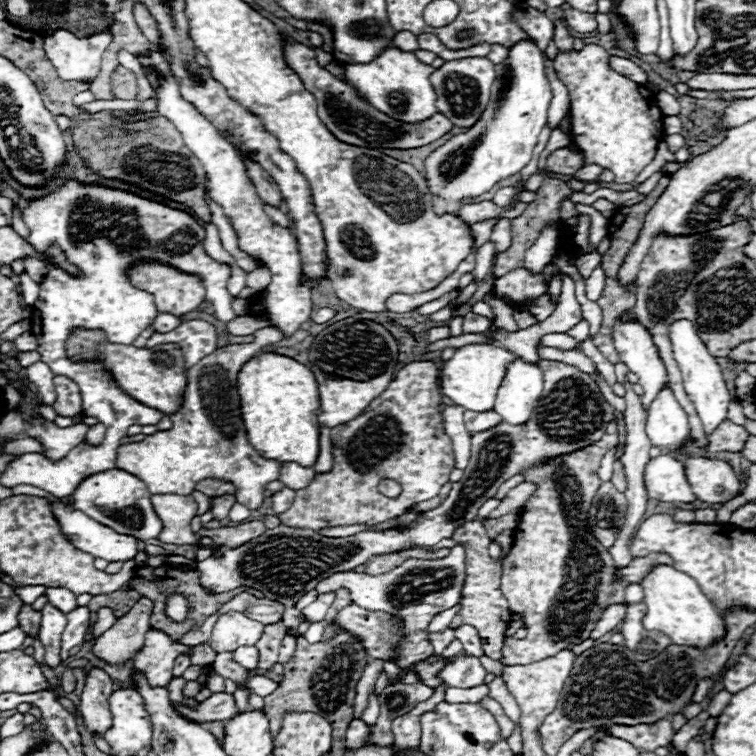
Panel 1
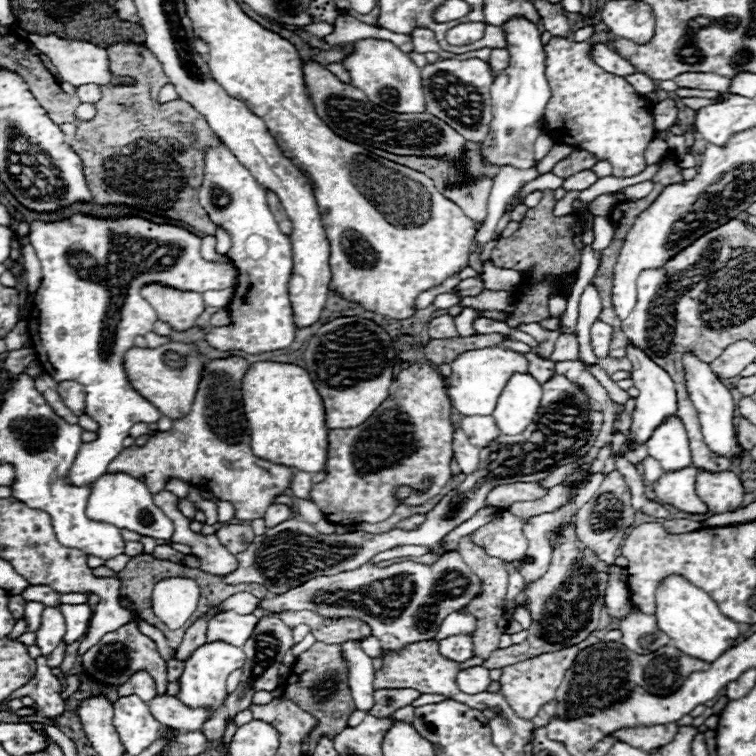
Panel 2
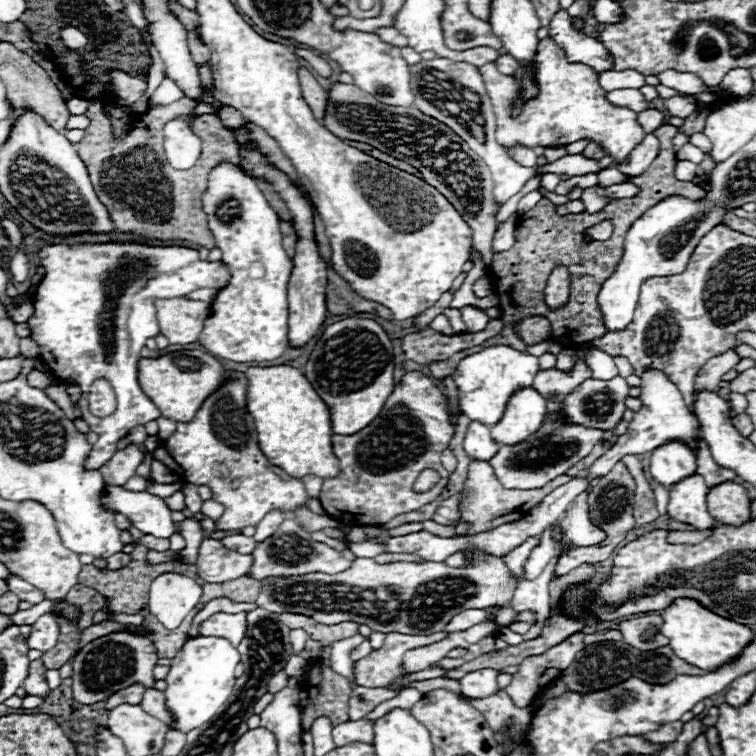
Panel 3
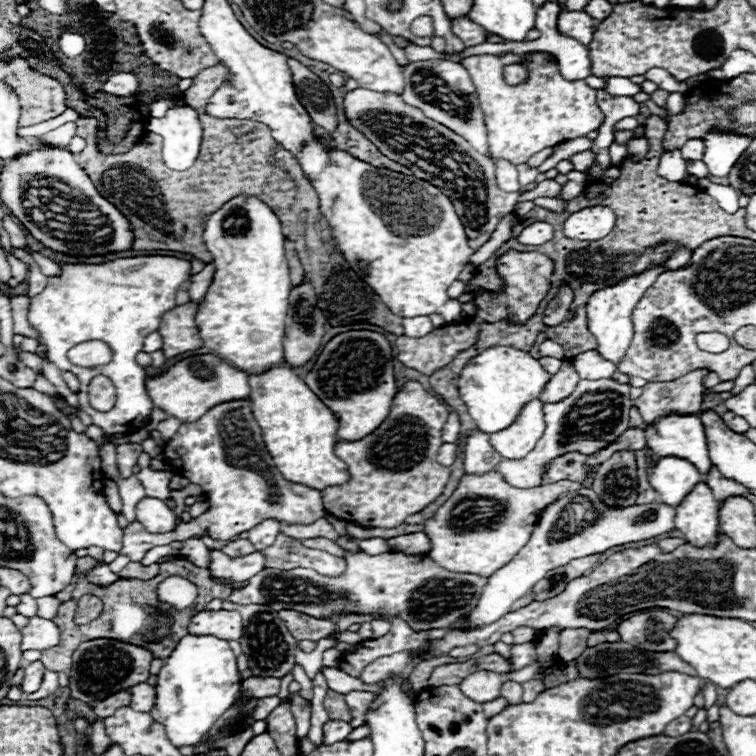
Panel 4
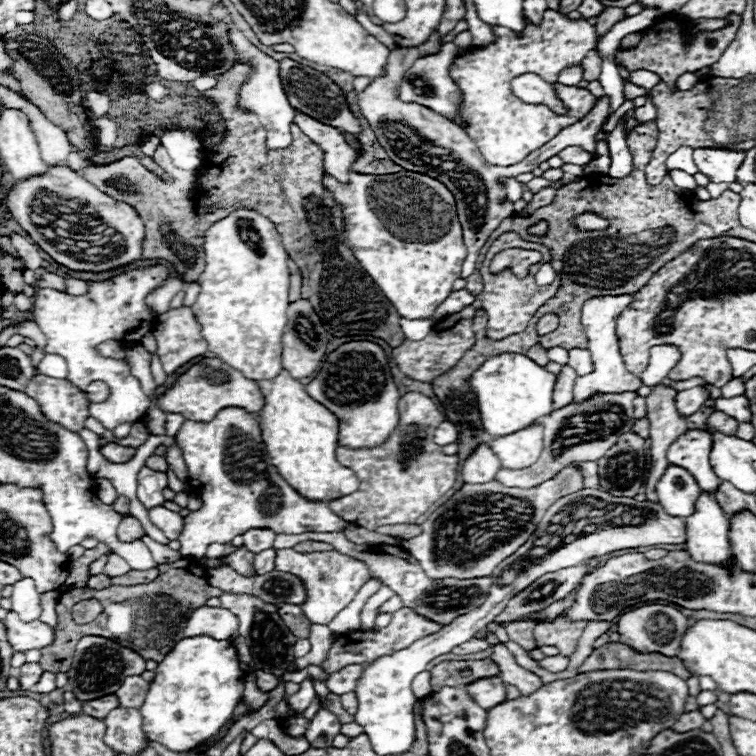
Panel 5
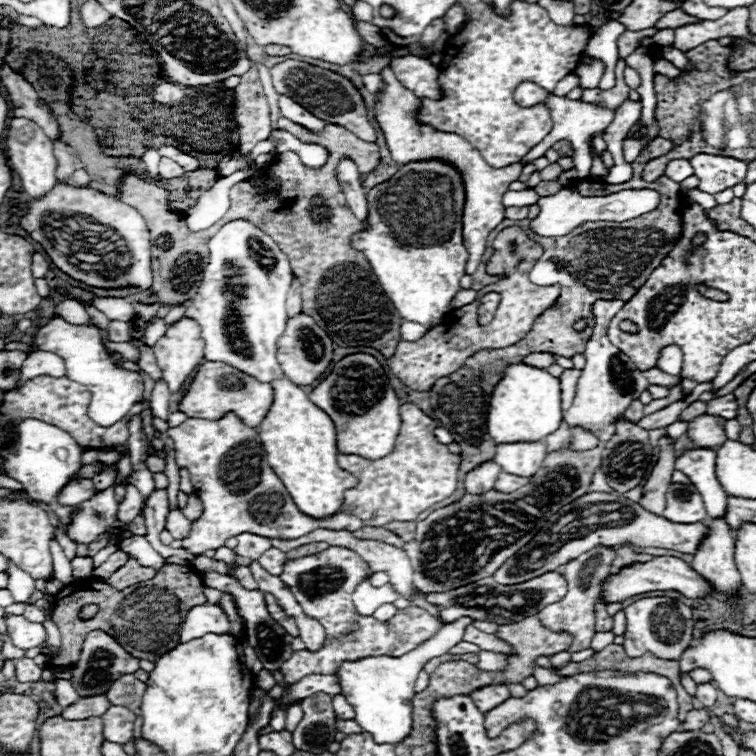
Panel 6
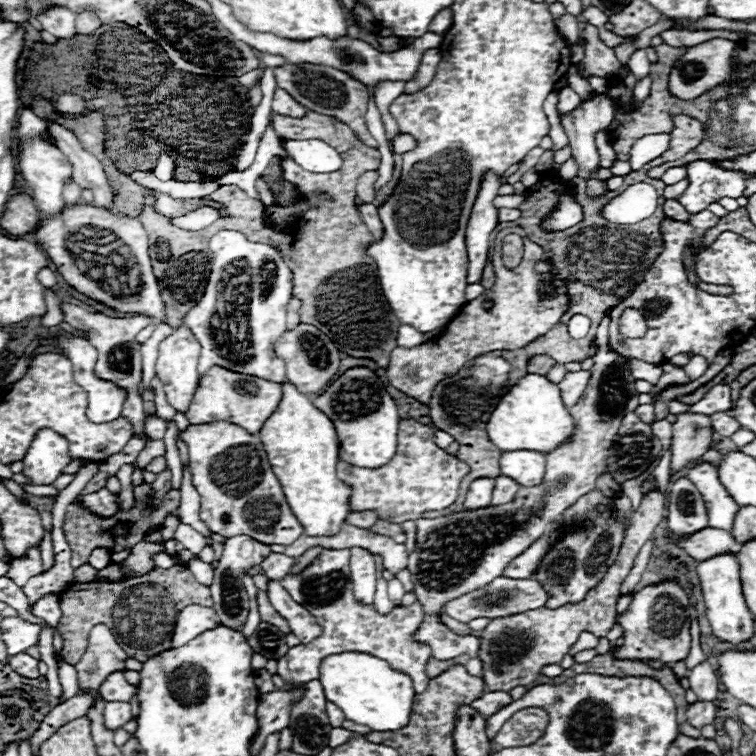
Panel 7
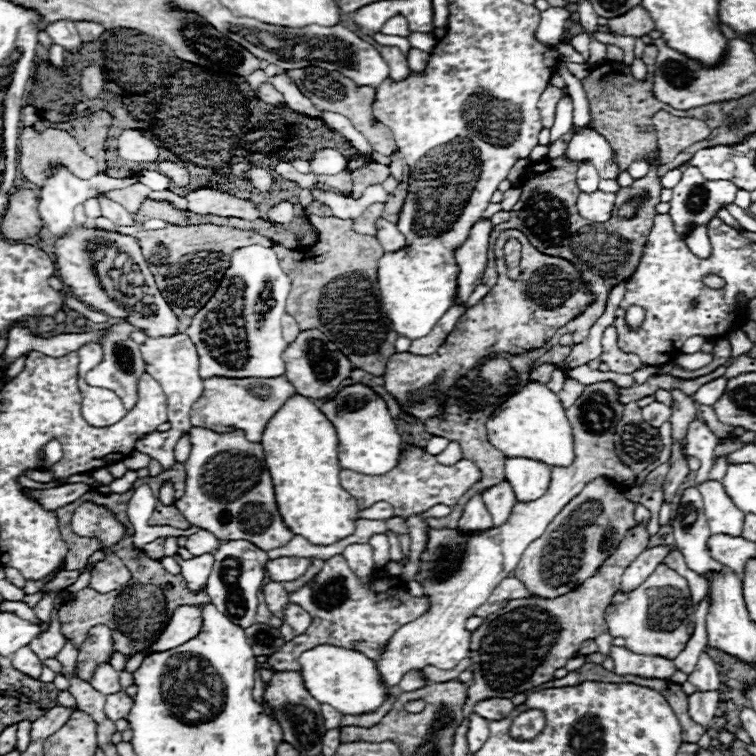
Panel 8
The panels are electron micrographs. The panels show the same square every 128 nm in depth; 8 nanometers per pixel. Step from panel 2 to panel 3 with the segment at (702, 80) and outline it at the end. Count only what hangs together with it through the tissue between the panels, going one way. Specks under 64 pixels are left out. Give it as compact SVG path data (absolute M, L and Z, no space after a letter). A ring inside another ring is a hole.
M668 70L668 72L660 72L658 74L658 80L660 84L664 86L670 86L678 92L686 92L686 94L698 94L698 92L704 92L708 86L700 80L700 76L696 74L690 74L690 72L676 72L676 70Z

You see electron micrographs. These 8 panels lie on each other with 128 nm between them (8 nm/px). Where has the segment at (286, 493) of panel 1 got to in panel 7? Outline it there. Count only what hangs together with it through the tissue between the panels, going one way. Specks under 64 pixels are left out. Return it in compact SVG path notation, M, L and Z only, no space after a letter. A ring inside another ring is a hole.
M234 536L234 538L228 538L226 544L224 544L224 552L220 556L220 564L218 568L214 570L214 582L210 586L210 594L212 594L212 600L214 600L214 610L218 612L218 620L232 628L232 630L242 630L244 622L246 622L246 616L248 616L248 594L242 586L242 574L260 564L266 556L270 554L270 546L268 544L262 544L250 536Z

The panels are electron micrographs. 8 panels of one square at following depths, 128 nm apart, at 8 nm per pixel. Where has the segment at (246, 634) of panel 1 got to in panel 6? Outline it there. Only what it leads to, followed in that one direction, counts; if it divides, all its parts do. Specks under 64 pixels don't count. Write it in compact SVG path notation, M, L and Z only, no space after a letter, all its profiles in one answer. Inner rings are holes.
M202 604L190 608L186 620L182 624L180 640L188 642L194 638L202 638L204 634L230 634L230 620L222 608L216 604Z

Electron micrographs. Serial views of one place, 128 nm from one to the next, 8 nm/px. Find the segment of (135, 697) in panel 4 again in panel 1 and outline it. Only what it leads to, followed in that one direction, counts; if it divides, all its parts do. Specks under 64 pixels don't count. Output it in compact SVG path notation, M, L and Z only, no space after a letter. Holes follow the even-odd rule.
M216 692L206 702L202 702L198 710L188 710L184 706L178 706L178 712L182 712L182 716L190 720L200 720L204 724L210 720L228 720L230 716L238 714L238 708L232 694Z

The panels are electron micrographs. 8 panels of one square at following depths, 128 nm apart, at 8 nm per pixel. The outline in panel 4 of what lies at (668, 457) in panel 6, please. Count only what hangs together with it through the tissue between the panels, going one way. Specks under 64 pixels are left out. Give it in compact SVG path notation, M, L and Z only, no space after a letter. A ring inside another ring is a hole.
M700 368L672 382L648 382L642 396L634 400L634 406L638 408L646 424L654 422L658 414L696 414L704 402L706 374L710 374L710 370Z

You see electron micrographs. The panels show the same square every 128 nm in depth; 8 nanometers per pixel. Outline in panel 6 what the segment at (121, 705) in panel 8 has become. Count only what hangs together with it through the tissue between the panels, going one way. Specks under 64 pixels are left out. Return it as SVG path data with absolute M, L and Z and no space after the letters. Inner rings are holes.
M110 706L102 716L104 738L116 744L130 742L134 734L134 720L136 720L136 714L126 706Z

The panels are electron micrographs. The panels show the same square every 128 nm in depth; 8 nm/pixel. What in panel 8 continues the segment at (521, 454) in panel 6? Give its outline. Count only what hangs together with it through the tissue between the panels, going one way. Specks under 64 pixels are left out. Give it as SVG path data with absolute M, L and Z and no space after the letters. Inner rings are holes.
M508 458L504 472L518 500L538 500L550 484L550 466L540 460Z

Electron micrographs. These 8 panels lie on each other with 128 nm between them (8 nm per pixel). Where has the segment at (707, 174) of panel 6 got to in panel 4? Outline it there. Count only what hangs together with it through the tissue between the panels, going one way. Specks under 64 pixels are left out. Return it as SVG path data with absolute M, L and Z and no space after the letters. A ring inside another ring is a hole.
M710 130L704 134L704 158L708 172L712 176L728 176L730 168L736 164L738 156L748 148L752 136L734 134L734 132L718 132Z

